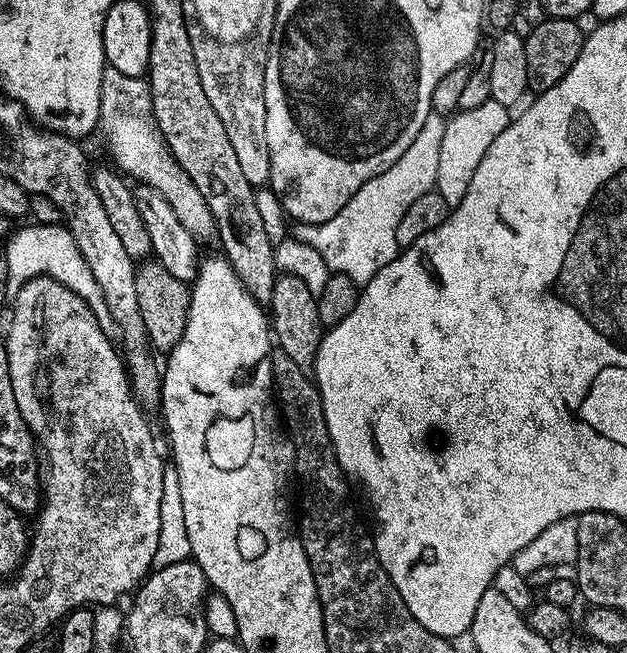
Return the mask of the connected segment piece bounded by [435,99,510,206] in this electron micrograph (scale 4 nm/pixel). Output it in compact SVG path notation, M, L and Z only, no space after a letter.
M491 99L482 102L482 106L474 106L473 109L460 108L447 117L442 134L442 150L438 150L435 191L450 206L455 206L462 202L462 198L466 198L466 190L470 186L470 178L474 178L474 170L478 170L478 162L486 158L486 150L490 150L490 144L502 134L502 130L506 130L509 122L509 109Z

